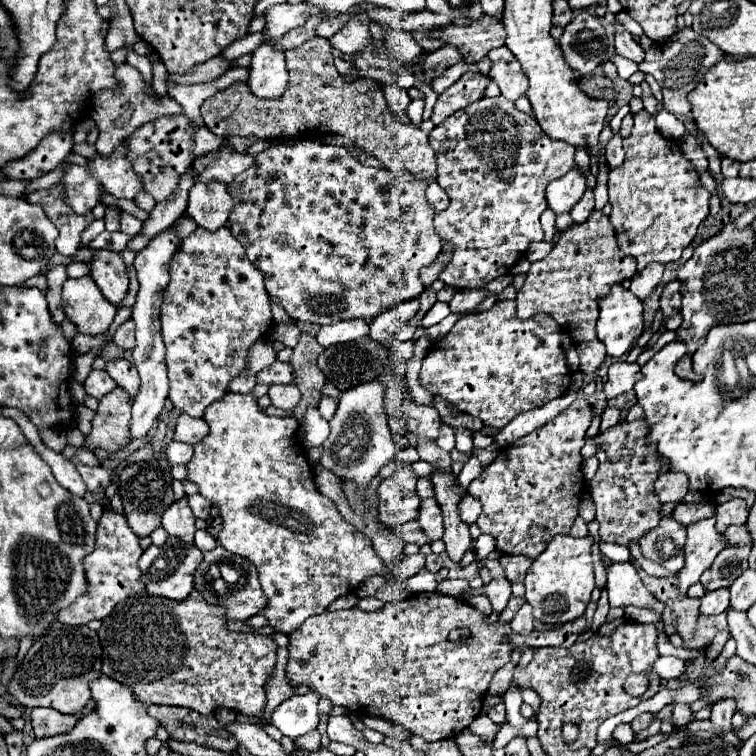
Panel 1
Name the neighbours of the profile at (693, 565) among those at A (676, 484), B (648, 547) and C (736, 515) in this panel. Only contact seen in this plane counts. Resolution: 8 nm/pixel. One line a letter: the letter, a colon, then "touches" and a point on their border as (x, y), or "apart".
A: apart
B: touches (682, 551)
C: touches (715, 526)

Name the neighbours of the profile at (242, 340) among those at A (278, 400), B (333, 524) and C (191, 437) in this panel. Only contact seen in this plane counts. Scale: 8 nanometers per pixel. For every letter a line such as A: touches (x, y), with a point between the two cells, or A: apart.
A: apart
B: touches (214, 402)
C: touches (191, 415)

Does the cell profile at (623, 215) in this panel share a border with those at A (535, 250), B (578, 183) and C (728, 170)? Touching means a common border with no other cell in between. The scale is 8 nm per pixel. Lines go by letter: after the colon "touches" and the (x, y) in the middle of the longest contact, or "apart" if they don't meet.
A: apart
B: apart
C: apart

